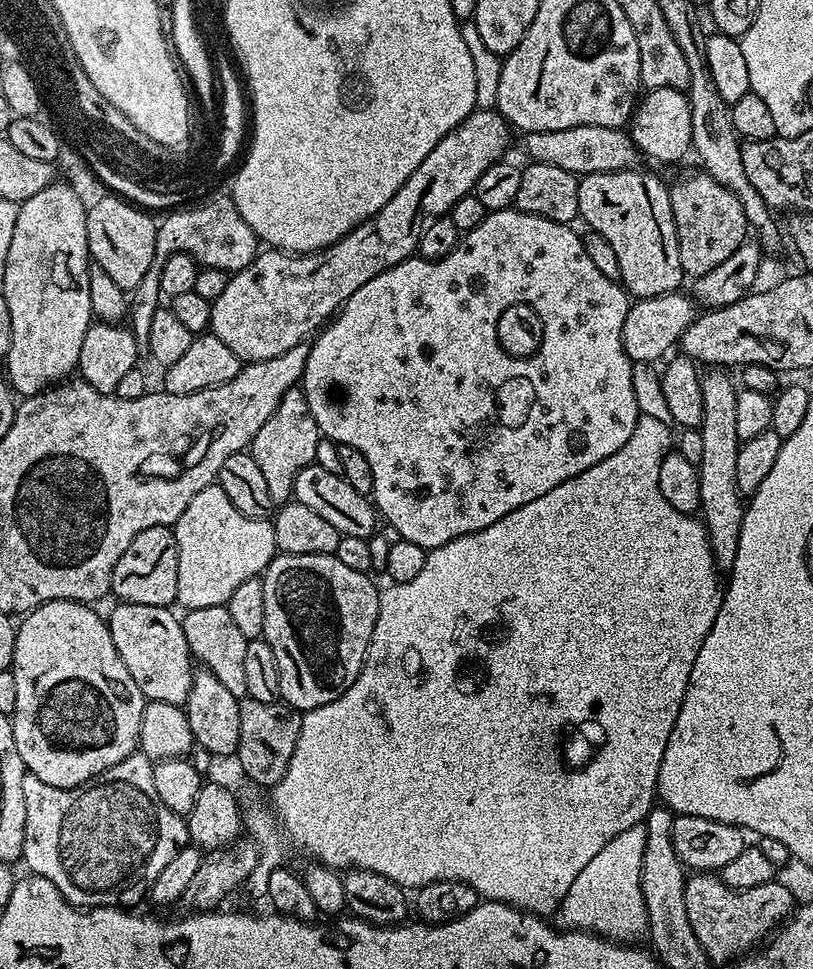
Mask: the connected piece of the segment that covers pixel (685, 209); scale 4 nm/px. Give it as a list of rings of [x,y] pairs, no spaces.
[[[700,170],[697,173],[697,176],[690,176],[676,185],[673,183],[668,194],[678,238],[678,258],[682,270],[692,278],[722,266],[722,262],[726,262],[726,258],[730,258],[734,250],[738,250],[745,244],[747,236],[744,235],[750,232],[746,214],[743,213],[742,204],[738,198],[726,187],[719,185],[714,178],[708,176],[706,171]]]

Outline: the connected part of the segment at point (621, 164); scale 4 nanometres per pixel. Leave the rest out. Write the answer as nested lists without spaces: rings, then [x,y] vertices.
[[[570,126],[570,130],[529,132],[523,137],[528,160],[537,164],[558,166],[579,178],[599,172],[626,172],[633,167],[638,149],[624,128],[606,126]]]

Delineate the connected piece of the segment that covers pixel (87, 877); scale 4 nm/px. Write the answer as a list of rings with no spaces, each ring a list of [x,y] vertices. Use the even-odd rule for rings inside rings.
[[[25,771],[22,778],[22,802],[26,806],[26,822],[24,823],[24,850],[22,853],[23,863],[28,863],[27,871],[34,876],[41,876],[46,878],[50,882],[54,882],[54,886],[59,890],[62,895],[68,899],[68,903],[81,910],[87,910],[89,908],[102,908],[105,906],[116,906],[121,902],[120,895],[124,892],[124,887],[128,884],[128,896],[132,900],[140,900],[149,895],[150,889],[155,880],[161,874],[162,870],[165,870],[166,864],[170,862],[176,854],[178,854],[181,848],[184,848],[190,844],[188,839],[188,826],[185,817],[176,816],[170,810],[166,810],[160,814],[158,818],[158,826],[154,828],[142,828],[138,832],[138,838],[134,840],[132,838],[132,832],[128,826],[86,826],[86,790],[82,794],[82,786],[78,788],[59,788],[58,786],[50,786],[46,782],[42,782],[42,778],[38,778],[33,772]]]

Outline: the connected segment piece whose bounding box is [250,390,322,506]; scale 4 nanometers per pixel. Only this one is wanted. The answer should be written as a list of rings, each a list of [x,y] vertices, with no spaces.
[[[293,390],[285,394],[250,445],[254,462],[258,462],[258,470],[262,470],[266,478],[273,505],[286,504],[293,499],[298,474],[315,461],[321,439],[321,430],[310,414],[310,406],[304,401],[303,391]]]

